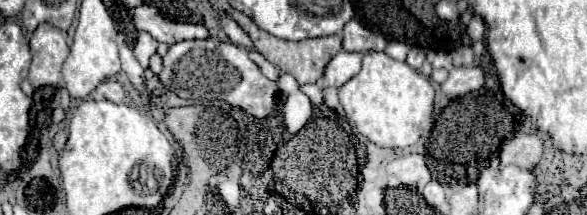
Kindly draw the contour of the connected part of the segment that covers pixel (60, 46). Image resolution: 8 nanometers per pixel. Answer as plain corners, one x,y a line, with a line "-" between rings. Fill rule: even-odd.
39,24
29,40
29,46
33,54
33,62
29,68
31,86
63,88
65,82
61,68
69,56
69,46
63,32
51,24

